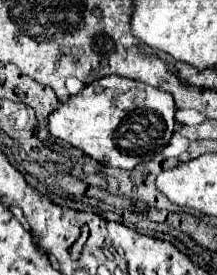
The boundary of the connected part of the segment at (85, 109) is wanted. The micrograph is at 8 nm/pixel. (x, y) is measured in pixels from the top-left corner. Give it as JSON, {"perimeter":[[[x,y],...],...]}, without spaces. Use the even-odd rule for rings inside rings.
{"perimeter":[[[112,74],[84,86],[82,92],[60,104],[48,116],[48,130],[54,138],[84,150],[104,166],[132,170],[154,158],[168,144],[176,124],[174,112],[176,106],[172,94]]]}

